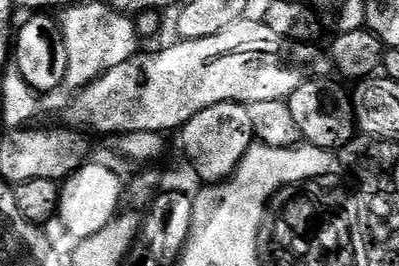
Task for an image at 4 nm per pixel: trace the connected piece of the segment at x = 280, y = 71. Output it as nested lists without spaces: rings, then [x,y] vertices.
[[[246,18],[219,30],[211,38],[181,40],[170,48],[161,48],[158,52],[138,51],[136,56],[127,58],[119,66],[107,70],[95,82],[91,82],[64,109],[64,123],[70,128],[88,130],[90,133],[120,134],[123,132],[159,132],[180,130],[195,114],[207,110],[216,104],[230,100],[236,104],[254,104],[255,102],[288,101],[295,90],[306,80],[325,78],[334,71],[333,61],[316,43],[300,44],[275,34],[271,26],[260,19]]]

